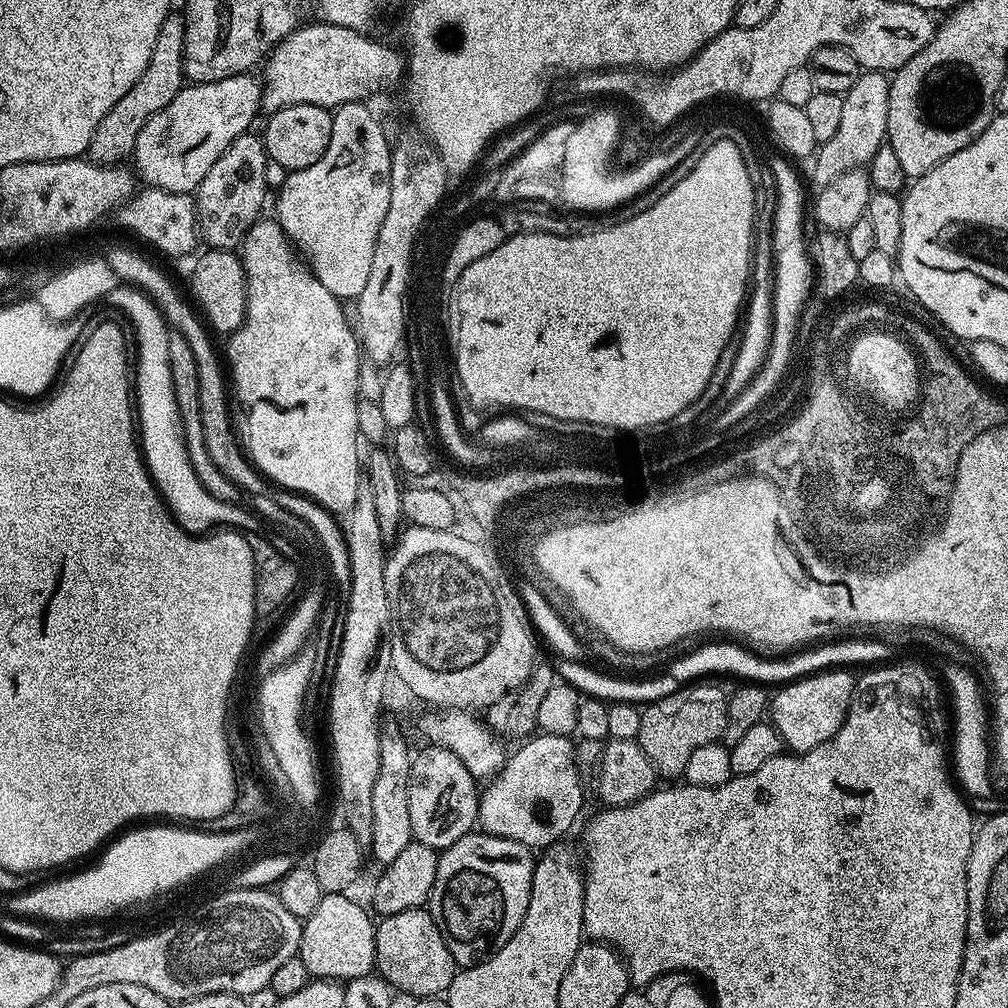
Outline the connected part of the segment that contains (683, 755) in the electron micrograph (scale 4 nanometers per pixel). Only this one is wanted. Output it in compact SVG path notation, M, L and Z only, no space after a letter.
M692 682L677 687L666 698L651 701L642 711L642 726L638 726L636 743L650 758L661 777L683 777L690 754L698 746L715 744L723 737L728 725L729 689L719 688L712 682Z

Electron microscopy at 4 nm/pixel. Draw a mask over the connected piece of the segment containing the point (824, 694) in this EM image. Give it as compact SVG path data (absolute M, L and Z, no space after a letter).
M823 670L775 689L770 700L770 723L793 753L808 752L826 742L842 726L844 713L852 704L854 676L848 670Z

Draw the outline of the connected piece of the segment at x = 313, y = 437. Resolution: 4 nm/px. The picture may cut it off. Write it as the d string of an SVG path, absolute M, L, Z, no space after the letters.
M275 219L257 220L245 233L238 248L238 255L244 261L244 273L248 283L248 301L244 311L244 321L227 337L229 340L226 364L230 369L230 384L234 389L235 403L236 400L240 403L240 417L237 415L234 420L235 427L238 429L239 443L242 445L243 451L250 457L252 464L268 480L270 478L274 483L280 484L276 486L302 496L311 496L320 507L327 508L333 514L341 514L340 512L348 514L356 505L356 499L362 487L362 452L360 456L362 440L358 424L358 406L356 405L359 372L362 365L362 347L357 333L354 331L349 317L348 320L344 317L345 305L340 297L335 296L330 290L326 290L326 286L322 286L322 282L318 282L318 278L312 273L311 268L294 251L288 236L280 229L280 225Z

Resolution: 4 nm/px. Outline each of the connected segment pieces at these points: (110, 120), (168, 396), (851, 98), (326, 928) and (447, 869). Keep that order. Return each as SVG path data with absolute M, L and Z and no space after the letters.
M170 14L162 22L158 30L158 38L154 46L154 54L150 54L150 62L146 70L142 70L142 78L134 82L116 102L94 130L90 138L87 155L97 164L116 166L124 159L127 161L134 150L134 142L138 140L138 130L142 128L154 114L180 92L186 84L184 67L184 21L179 15Z
M118 286L110 290L106 297L107 303L121 308L128 315L132 328L136 331L134 336L134 412L138 417L138 443L142 449L145 469L152 476L152 483L160 492L172 517L183 526L187 532L204 534L209 530L216 530L223 526L228 530L239 530L241 533L261 531L261 521L247 508L239 508L231 504L232 500L220 499L210 494L198 476L194 472L194 466L190 466L190 454L186 450L184 431L182 430L182 418L178 414L178 402L174 398L174 382L170 382L170 338L168 333L170 325L163 312L160 311L155 300L135 286Z
M864 70L854 86L843 93L842 118L838 121L838 130L834 130L832 138L819 145L814 156L816 176L820 182L833 180L849 168L867 165L872 155L880 149L880 145L885 143L888 134L889 83L889 77L885 73Z
M329 892L318 902L314 914L303 921L300 930L300 961L306 966L309 977L333 982L347 982L369 975L376 967L376 924L368 917L369 909L351 900L351 895L343 892Z
M473 830L439 853L438 874L434 874L427 909L460 968L479 964L502 947L518 930L530 902L534 874L533 849L501 836Z

